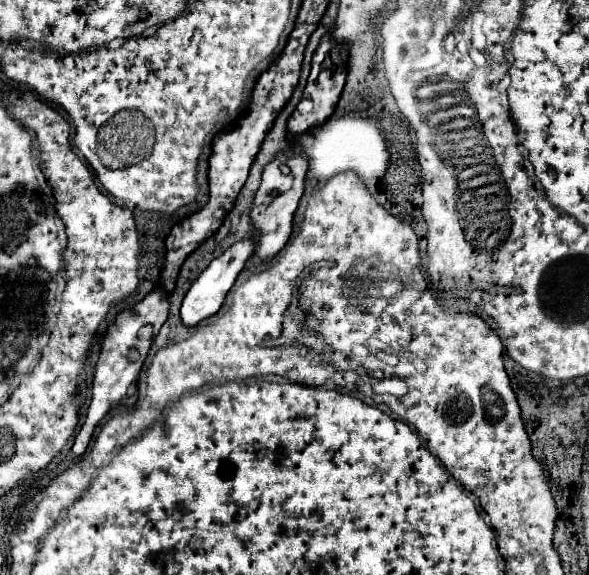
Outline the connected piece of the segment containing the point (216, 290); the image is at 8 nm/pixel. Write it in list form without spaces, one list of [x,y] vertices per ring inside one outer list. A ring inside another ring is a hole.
[[[245,236],[243,240],[239,240],[239,242],[235,242],[231,248],[227,248],[221,256],[217,256],[217,258],[199,274],[199,278],[191,284],[191,288],[189,288],[189,292],[185,294],[183,304],[181,304],[181,318],[183,318],[183,324],[185,324],[185,326],[195,326],[197,322],[201,322],[203,318],[213,316],[213,314],[221,308],[221,304],[223,304],[227,292],[231,290],[235,278],[237,278],[239,272],[245,268],[247,260],[253,256],[253,252],[255,252],[255,238],[253,238],[253,236]]]

